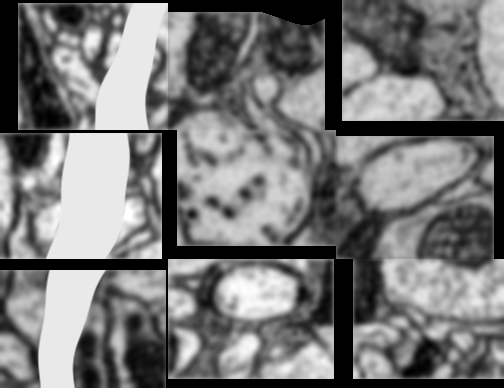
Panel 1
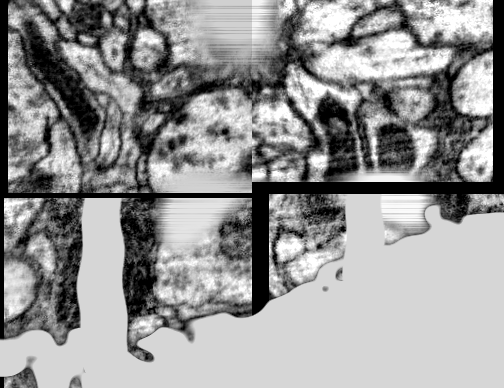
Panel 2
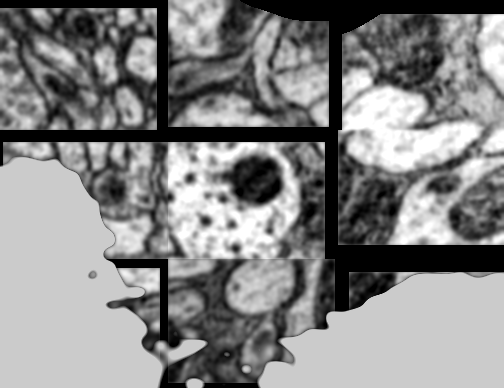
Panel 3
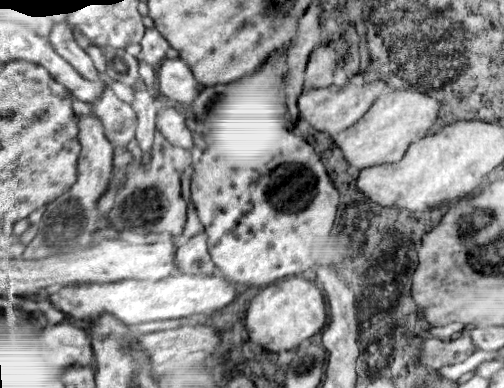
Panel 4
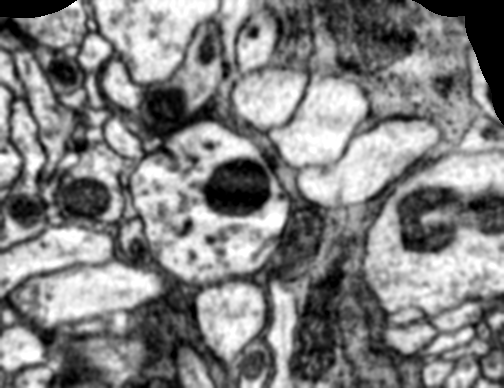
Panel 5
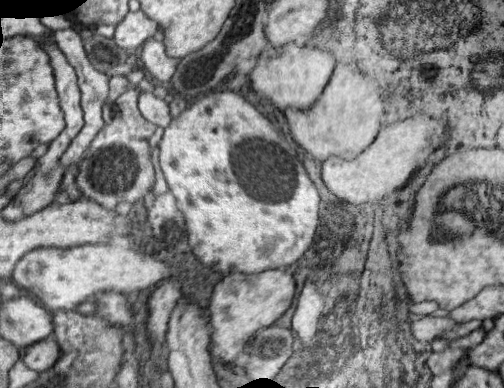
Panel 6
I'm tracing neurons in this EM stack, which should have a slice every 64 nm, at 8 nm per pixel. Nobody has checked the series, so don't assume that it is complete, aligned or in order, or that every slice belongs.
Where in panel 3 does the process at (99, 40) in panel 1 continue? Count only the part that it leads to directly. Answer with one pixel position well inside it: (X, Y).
(105, 60)

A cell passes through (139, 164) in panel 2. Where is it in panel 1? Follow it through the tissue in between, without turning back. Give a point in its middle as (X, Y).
(147, 187)

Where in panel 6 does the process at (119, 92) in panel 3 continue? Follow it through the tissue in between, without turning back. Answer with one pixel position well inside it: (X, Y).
(154, 110)

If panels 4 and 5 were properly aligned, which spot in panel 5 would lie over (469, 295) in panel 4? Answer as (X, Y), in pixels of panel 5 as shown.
(416, 277)

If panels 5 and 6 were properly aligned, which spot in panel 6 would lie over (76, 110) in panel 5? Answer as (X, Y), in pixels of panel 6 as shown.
(114, 80)

